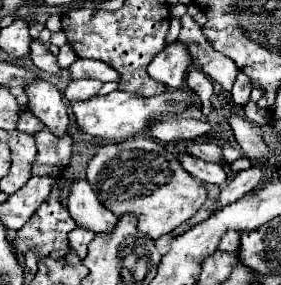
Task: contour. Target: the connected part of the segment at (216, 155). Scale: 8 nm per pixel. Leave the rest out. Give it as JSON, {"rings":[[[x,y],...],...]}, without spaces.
{"rings":[[[202,142],[202,144],[190,144],[186,150],[190,156],[200,158],[200,160],[208,160],[208,162],[218,162],[224,166],[224,170],[230,174],[232,170],[222,162],[222,148],[218,144],[210,144],[210,142]]]}

